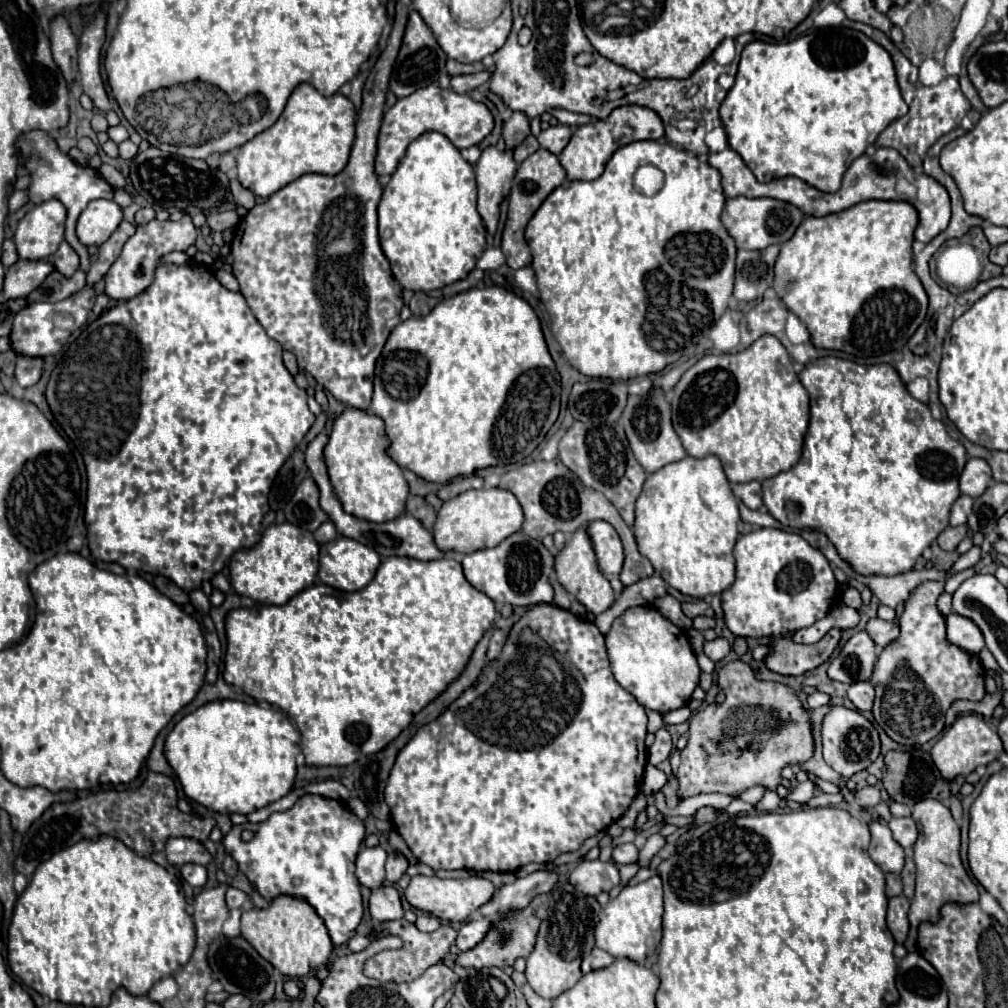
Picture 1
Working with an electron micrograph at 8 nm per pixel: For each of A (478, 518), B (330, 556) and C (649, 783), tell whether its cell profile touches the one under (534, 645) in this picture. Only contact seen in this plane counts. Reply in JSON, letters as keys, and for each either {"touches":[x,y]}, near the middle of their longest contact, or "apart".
{"A":"apart","B":"apart","C":{"touches":[642,776]}}

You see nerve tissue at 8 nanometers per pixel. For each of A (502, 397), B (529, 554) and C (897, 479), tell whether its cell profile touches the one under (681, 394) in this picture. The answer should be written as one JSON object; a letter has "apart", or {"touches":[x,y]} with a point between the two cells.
{"A":"apart","B":"apart","C":{"touches":[805,433]}}

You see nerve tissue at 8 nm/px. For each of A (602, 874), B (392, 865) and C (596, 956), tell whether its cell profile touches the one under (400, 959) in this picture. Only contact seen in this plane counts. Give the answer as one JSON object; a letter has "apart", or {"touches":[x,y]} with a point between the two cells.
{"A":"apart","B":"apart","C":"apart"}

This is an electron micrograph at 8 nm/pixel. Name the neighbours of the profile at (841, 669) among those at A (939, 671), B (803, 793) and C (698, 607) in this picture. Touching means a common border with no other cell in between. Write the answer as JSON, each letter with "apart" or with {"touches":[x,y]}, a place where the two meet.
{"A":{"touches":[873,665]},"B":"apart","C":"apart"}

